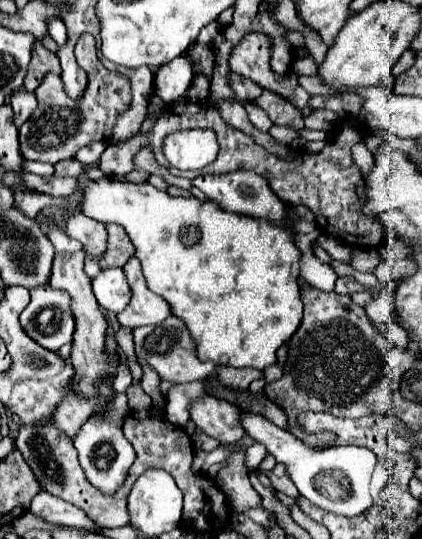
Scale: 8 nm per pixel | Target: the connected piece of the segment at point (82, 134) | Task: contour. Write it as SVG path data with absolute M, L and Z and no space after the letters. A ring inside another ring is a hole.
M83 34L75 50L79 50L79 64L89 74L87 94L83 94L79 100L71 100L67 96L67 104L65 104L65 92L63 92L61 78L57 74L47 74L43 78L43 84L35 90L39 106L29 116L29 120L19 128L21 152L27 160L41 160L41 162L55 164L59 160L75 158L79 148L87 146L89 142L107 140L107 136L111 136L111 128L115 126L117 116L129 110L131 106L129 78L123 74L111 72L101 64L95 52L95 38L91 38L89 34Z

